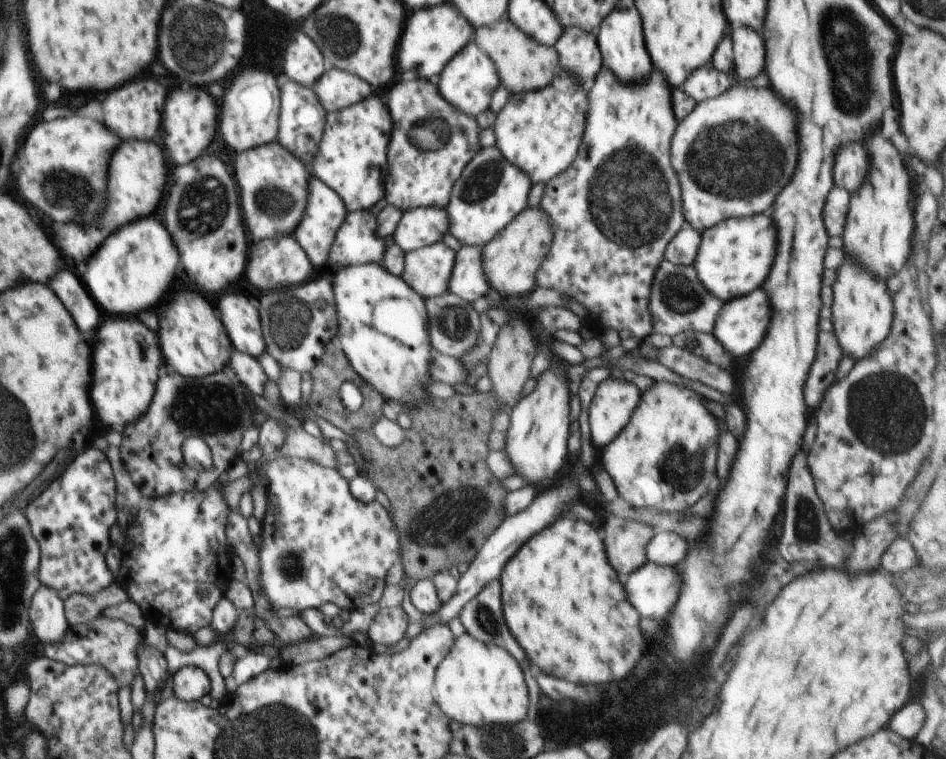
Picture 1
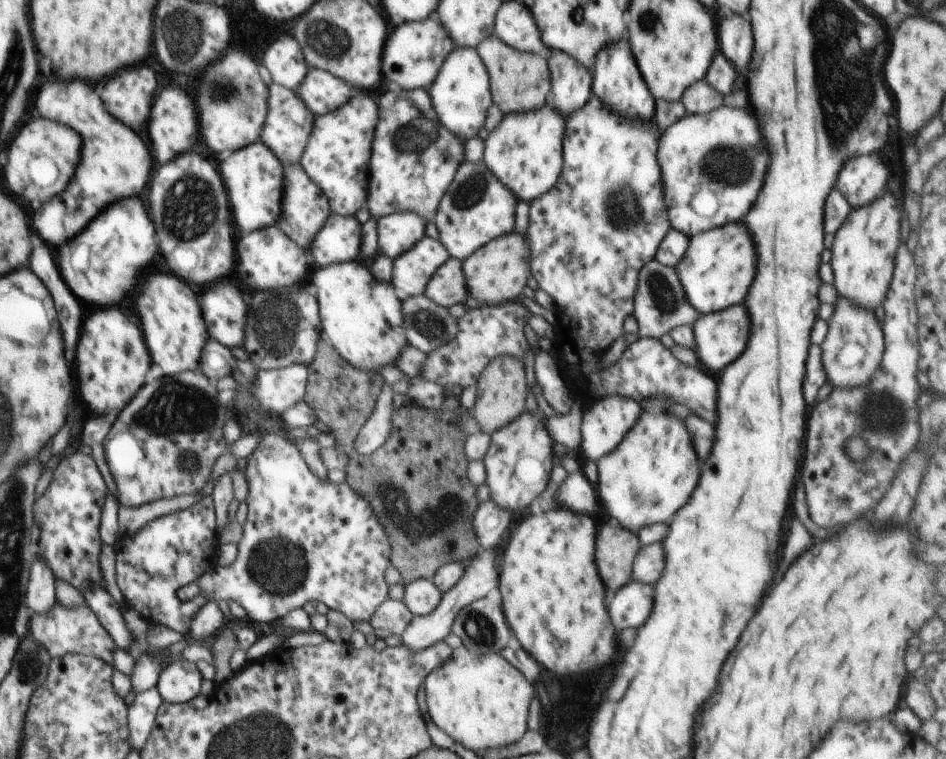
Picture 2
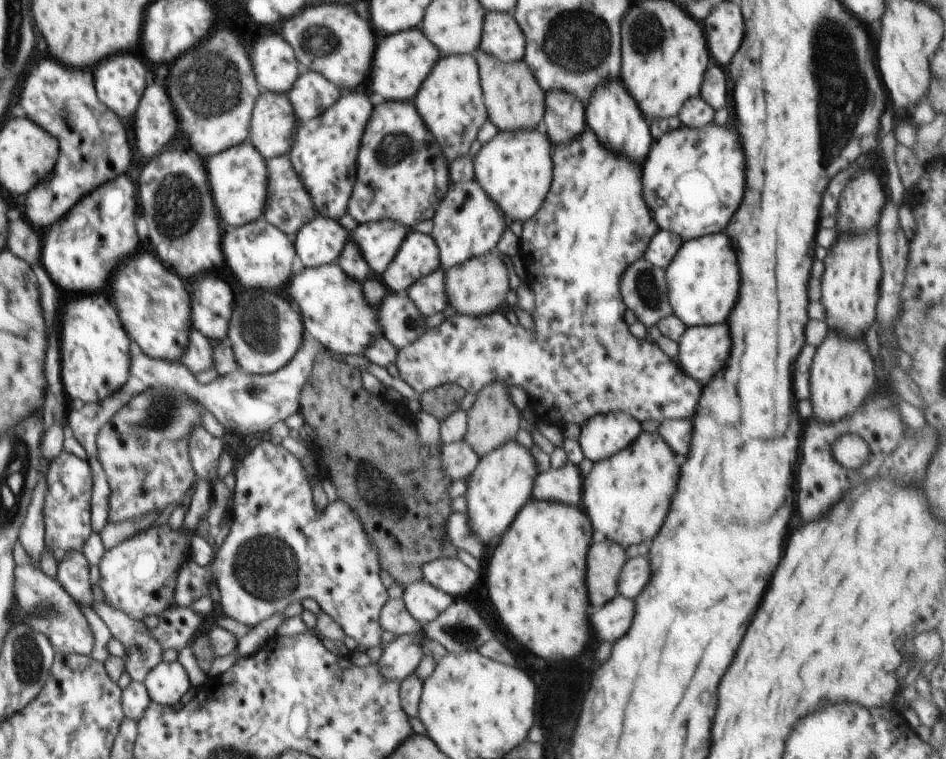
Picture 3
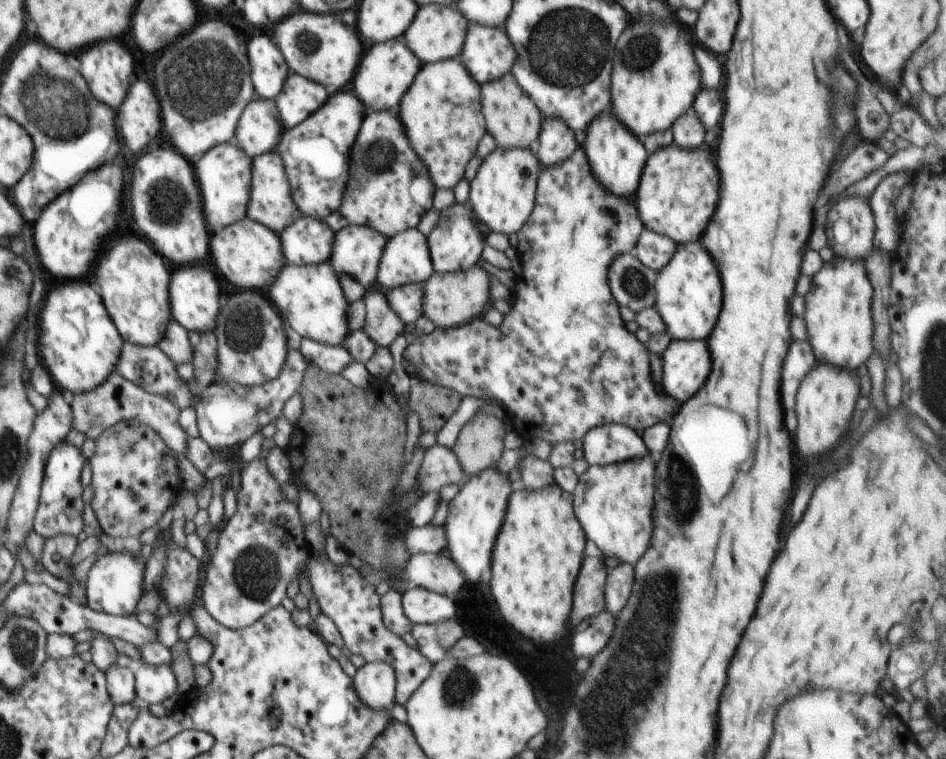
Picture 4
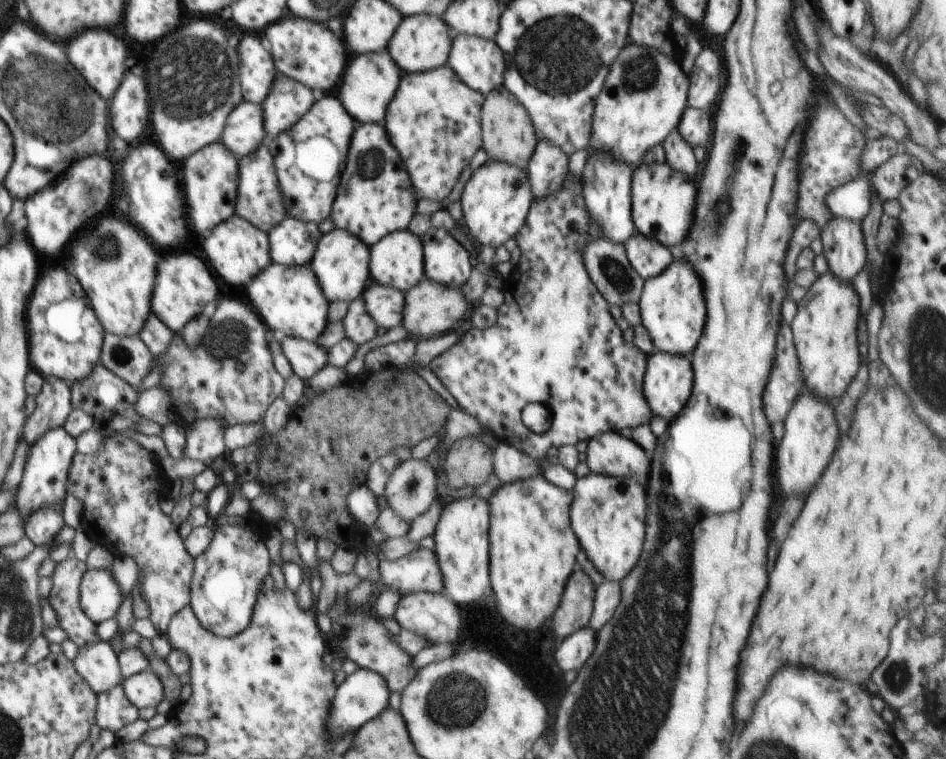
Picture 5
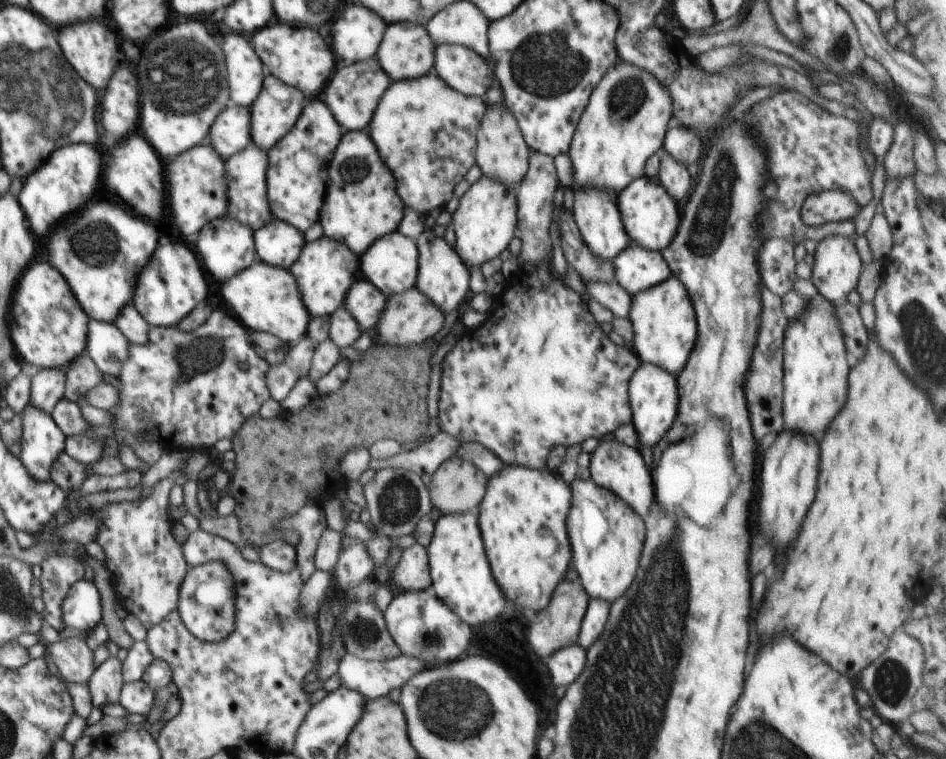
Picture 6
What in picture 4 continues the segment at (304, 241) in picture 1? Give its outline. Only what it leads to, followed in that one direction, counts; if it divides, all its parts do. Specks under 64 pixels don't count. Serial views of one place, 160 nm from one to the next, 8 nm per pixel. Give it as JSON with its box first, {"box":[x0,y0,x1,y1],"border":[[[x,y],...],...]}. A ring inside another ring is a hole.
{"box":[247,150,304,236],"border":[[[275,150],[253,158],[251,197],[247,206],[247,216],[267,226],[279,236],[287,226],[294,224],[294,221],[298,220],[298,217],[304,216],[292,198],[291,186],[282,157]]]}

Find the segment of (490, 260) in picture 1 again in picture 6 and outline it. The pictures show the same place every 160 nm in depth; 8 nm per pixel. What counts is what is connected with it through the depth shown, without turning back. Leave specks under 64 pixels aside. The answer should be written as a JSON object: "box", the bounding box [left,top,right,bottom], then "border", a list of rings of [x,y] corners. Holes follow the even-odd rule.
{"box":[374,286,445,347],"border":[[[414,286],[402,294],[388,298],[385,311],[381,314],[374,332],[379,335],[383,344],[390,346],[410,347],[424,342],[434,342],[445,333],[445,315],[436,303],[432,303],[418,287]]]}

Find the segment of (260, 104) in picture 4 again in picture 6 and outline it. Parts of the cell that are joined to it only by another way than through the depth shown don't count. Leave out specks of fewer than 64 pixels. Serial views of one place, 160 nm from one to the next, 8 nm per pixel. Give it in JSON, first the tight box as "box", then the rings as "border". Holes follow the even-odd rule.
{"box":[207,103,252,160],"border":[[[230,103],[214,121],[207,141],[225,160],[244,150],[252,143],[250,110]]]}

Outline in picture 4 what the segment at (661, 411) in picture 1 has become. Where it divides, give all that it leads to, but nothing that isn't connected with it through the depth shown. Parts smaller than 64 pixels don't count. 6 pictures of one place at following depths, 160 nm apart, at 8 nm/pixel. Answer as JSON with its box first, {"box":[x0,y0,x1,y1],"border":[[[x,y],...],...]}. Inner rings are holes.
{"box":[573,454,656,565],"border":[[[645,454],[637,459],[604,466],[590,465],[579,476],[574,489],[573,507],[586,538],[596,542],[604,557],[620,560],[619,564],[634,565],[646,552],[652,538],[652,506],[654,506],[654,474],[656,464]]]}

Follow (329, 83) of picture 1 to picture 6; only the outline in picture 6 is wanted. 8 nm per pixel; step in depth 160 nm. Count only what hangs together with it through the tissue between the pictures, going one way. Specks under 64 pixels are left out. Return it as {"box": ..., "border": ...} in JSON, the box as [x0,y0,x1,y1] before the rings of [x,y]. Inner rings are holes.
{"box":[250,74,308,151],"border":[[[266,74],[262,83],[262,90],[250,108],[252,143],[259,146],[263,151],[272,148],[296,124],[307,100],[308,96],[299,91],[298,88],[283,83],[274,75]]]}

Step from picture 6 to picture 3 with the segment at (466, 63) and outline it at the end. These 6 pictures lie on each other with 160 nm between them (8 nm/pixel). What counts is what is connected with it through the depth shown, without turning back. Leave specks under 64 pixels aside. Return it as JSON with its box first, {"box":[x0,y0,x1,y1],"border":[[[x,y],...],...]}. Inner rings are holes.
{"box":[478,11,526,63],"border":[[[488,11],[483,22],[483,33],[478,49],[494,55],[502,63],[517,62],[523,58],[526,37],[512,11]]]}

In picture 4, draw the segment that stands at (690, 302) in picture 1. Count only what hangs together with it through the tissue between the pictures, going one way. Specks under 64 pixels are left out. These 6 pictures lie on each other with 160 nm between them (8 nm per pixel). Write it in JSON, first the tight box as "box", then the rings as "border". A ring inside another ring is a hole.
{"box":[608,252,658,313],"border":[[[633,252],[617,256],[610,266],[608,282],[612,288],[612,294],[619,306],[628,306],[630,310],[639,313],[641,310],[655,306],[655,282],[658,272],[644,266]]]}

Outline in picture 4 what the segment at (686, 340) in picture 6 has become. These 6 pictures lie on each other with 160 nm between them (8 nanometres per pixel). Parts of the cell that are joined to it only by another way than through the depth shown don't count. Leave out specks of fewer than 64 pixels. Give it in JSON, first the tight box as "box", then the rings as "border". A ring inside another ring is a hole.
{"box":[654,240,722,340],"border":[[[700,240],[677,245],[672,260],[658,272],[654,308],[666,323],[666,333],[670,333],[673,340],[700,340],[712,334],[722,310],[722,284],[718,268]]]}

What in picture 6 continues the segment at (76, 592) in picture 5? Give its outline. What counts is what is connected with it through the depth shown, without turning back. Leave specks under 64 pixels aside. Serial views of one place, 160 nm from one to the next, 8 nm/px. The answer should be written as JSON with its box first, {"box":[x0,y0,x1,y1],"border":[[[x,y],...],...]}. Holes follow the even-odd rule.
{"box":[41,556,84,631],"border":[[[50,556],[41,564],[42,600],[45,608],[42,612],[45,620],[57,631],[64,630],[62,603],[70,587],[84,579],[84,565],[70,556]]]}

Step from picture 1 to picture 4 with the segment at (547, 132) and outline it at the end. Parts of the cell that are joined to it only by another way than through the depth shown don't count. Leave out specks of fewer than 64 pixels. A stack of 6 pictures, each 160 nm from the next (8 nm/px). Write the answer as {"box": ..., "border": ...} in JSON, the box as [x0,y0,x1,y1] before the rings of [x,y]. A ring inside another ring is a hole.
{"box":[469,146,541,233],"border":[[[497,146],[482,161],[470,183],[469,200],[476,220],[494,232],[517,233],[534,208],[541,167],[535,148],[503,149]]]}

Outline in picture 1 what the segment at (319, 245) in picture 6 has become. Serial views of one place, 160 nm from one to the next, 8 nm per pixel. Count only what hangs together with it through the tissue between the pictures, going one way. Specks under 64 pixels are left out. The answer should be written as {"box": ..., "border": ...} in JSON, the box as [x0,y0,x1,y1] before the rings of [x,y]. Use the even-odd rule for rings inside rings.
{"box":[389,207,449,253],"border":[[[418,207],[404,212],[389,241],[407,253],[442,241],[448,232],[449,216],[445,208]]]}

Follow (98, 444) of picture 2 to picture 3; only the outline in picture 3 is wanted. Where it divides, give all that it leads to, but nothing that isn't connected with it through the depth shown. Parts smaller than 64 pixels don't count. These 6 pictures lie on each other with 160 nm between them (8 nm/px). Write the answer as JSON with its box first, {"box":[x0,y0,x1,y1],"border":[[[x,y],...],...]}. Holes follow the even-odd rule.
{"box":[66,390,132,460],"border":[[[122,390],[104,400],[76,404],[66,416],[66,430],[85,448],[89,459],[98,460],[97,434],[99,430],[120,410],[132,397]]]}

